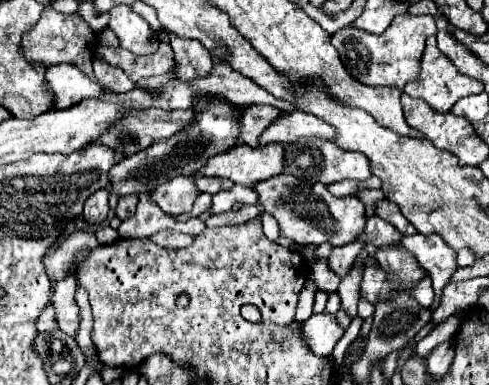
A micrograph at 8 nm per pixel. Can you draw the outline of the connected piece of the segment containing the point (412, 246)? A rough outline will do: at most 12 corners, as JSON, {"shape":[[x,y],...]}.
{"shape":[[403,236],[397,246],[429,272],[439,305],[457,270],[457,254],[441,236]]}

